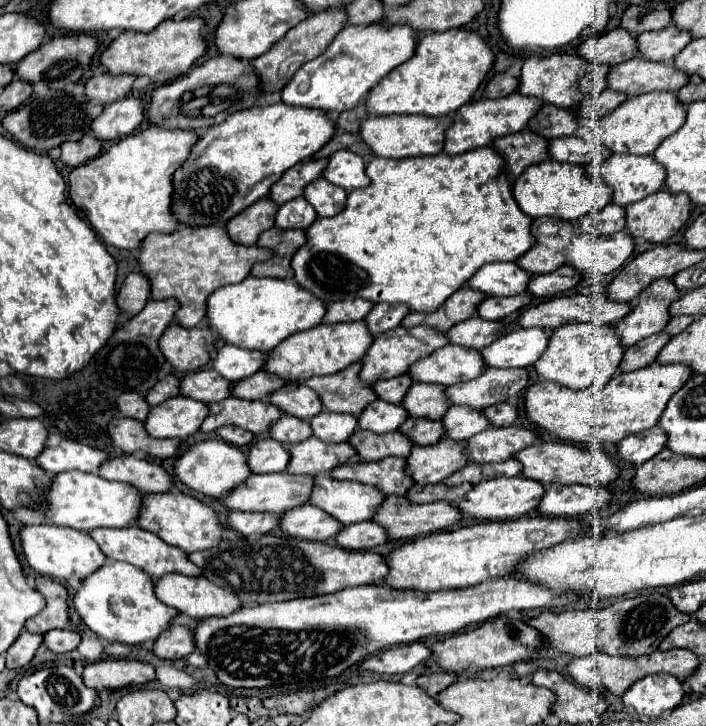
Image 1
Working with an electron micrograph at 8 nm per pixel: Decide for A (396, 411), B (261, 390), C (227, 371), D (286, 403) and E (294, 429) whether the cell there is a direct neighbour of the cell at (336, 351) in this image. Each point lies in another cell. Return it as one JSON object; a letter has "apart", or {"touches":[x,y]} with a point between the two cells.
{"A":"apart","B":{"touches":[275,374]},"C":{"touches":[266,360]},"D":{"touches":[296,382]},"E":"apart"}

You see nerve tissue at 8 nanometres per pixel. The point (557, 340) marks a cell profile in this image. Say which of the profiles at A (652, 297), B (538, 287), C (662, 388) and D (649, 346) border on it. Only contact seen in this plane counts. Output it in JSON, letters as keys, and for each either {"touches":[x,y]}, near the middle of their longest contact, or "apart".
{"A":{"touches":[619,337]},"B":"apart","C":{"touches":[556,383]},"D":{"touches":[622,358]}}

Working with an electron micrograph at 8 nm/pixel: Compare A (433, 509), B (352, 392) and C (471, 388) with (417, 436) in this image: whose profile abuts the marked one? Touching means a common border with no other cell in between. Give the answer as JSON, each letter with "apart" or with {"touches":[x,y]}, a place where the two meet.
{"A":"apart","B":"apart","C":"apart"}

